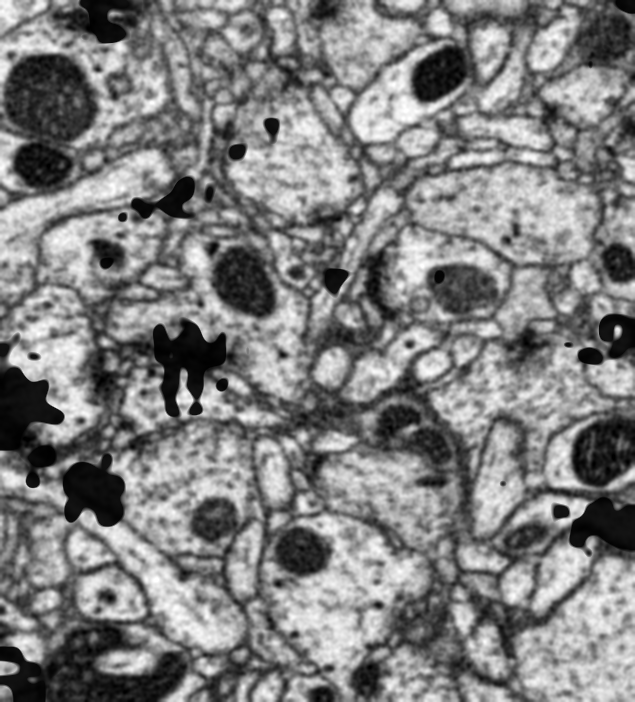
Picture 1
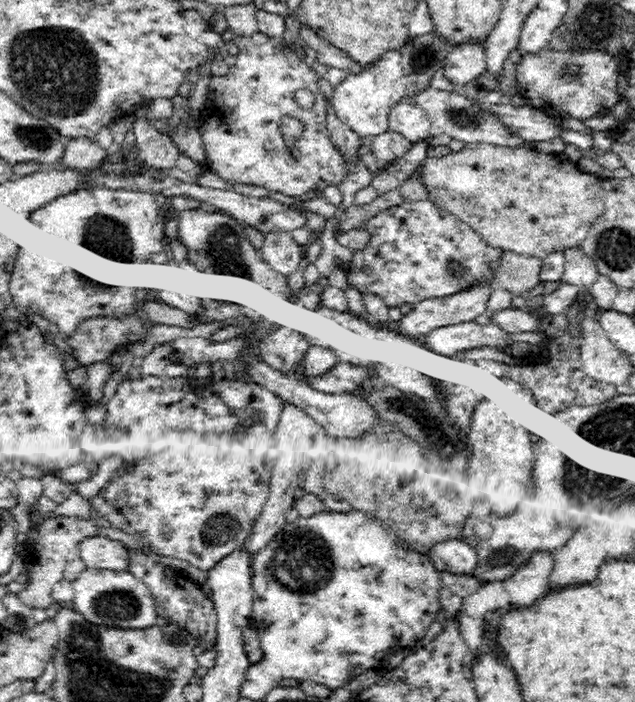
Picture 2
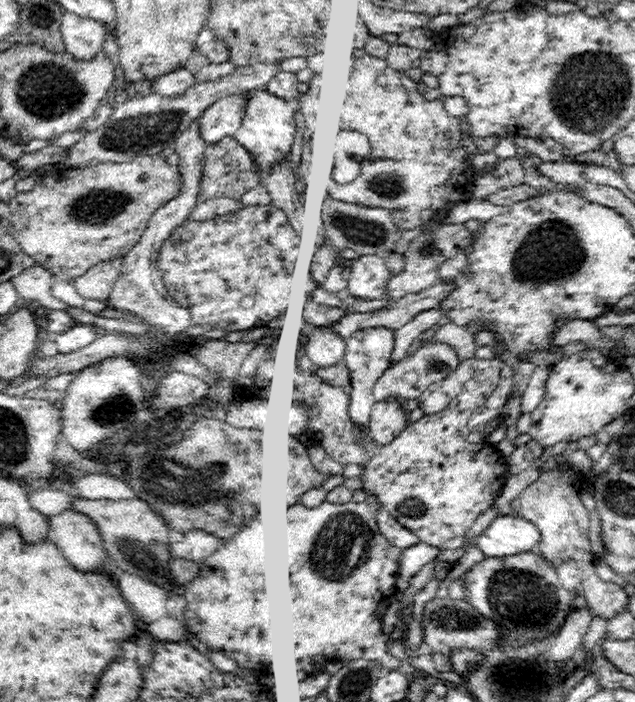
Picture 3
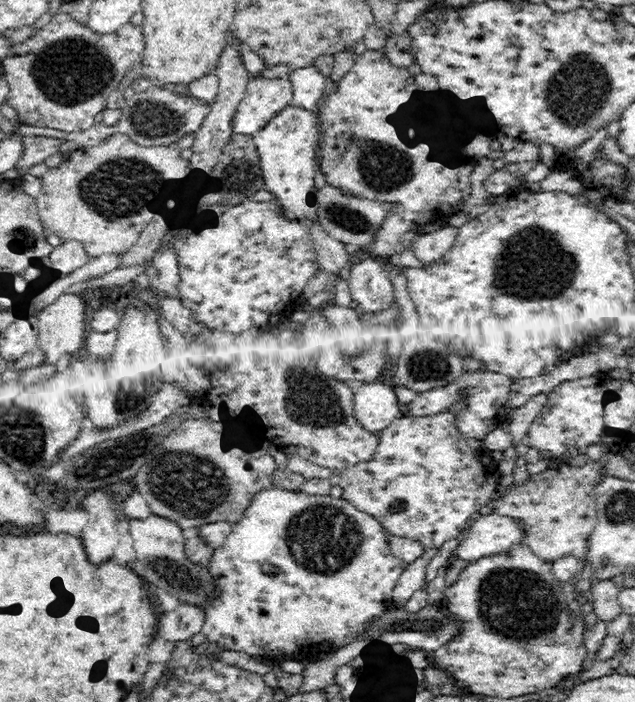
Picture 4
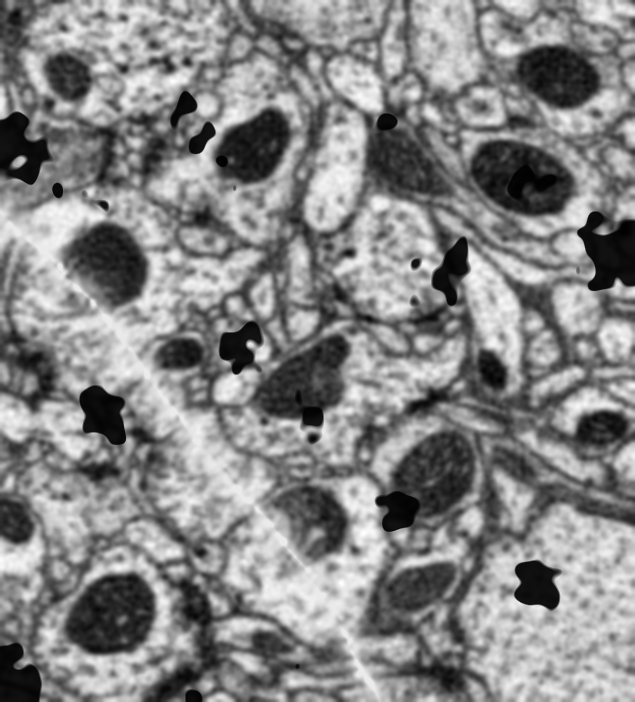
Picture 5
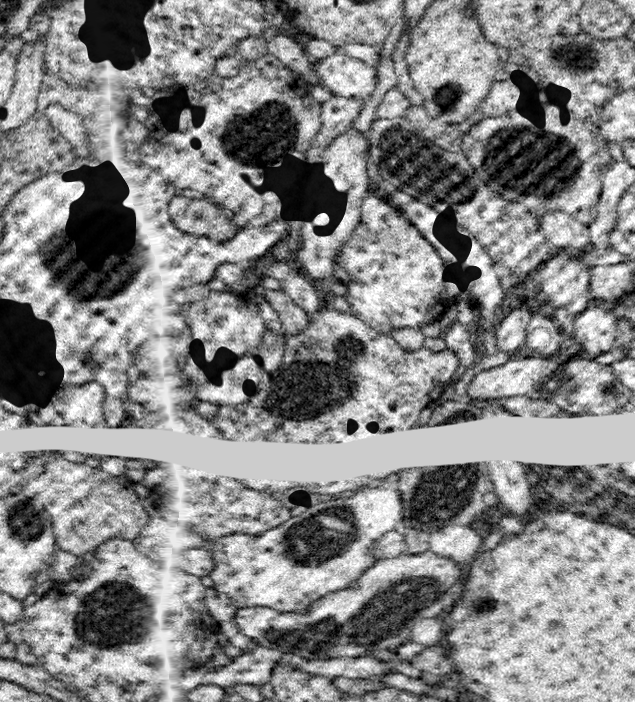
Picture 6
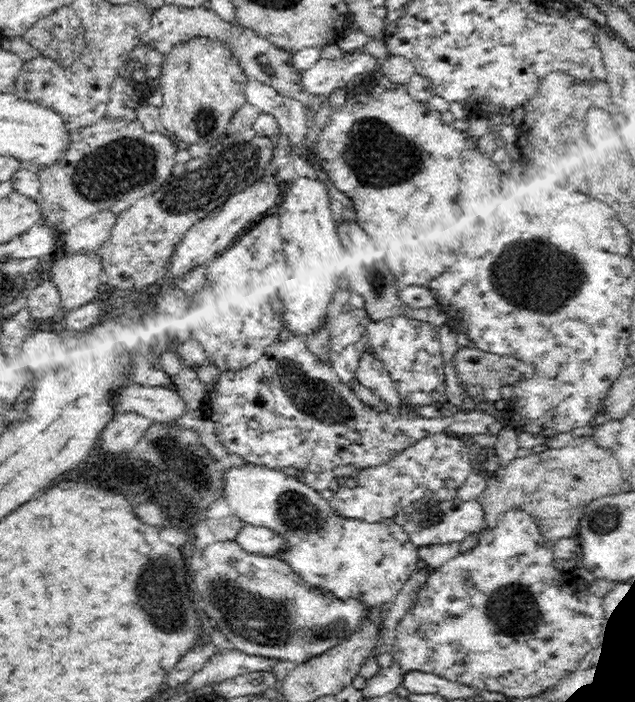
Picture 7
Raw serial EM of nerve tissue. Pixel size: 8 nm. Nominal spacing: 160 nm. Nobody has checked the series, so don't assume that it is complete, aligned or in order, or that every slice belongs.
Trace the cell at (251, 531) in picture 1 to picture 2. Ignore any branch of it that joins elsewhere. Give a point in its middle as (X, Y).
(231, 580)

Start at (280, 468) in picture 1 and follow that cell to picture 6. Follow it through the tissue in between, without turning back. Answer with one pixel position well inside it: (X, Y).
(236, 385)

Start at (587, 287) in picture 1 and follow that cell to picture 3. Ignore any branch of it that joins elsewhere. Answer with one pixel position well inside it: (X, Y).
(33, 282)

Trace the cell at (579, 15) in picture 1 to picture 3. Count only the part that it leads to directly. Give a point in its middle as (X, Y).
(83, 37)

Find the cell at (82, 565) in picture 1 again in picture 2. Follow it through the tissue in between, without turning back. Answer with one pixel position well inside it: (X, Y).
(100, 552)

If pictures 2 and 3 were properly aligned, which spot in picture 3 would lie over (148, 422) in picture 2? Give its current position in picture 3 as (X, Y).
(476, 404)

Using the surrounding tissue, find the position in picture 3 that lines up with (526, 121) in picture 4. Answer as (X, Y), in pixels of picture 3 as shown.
(535, 123)

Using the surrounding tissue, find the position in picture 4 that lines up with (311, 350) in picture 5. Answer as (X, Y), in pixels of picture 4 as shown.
(308, 361)

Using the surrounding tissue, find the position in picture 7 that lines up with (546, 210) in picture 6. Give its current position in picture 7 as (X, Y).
(99, 222)

